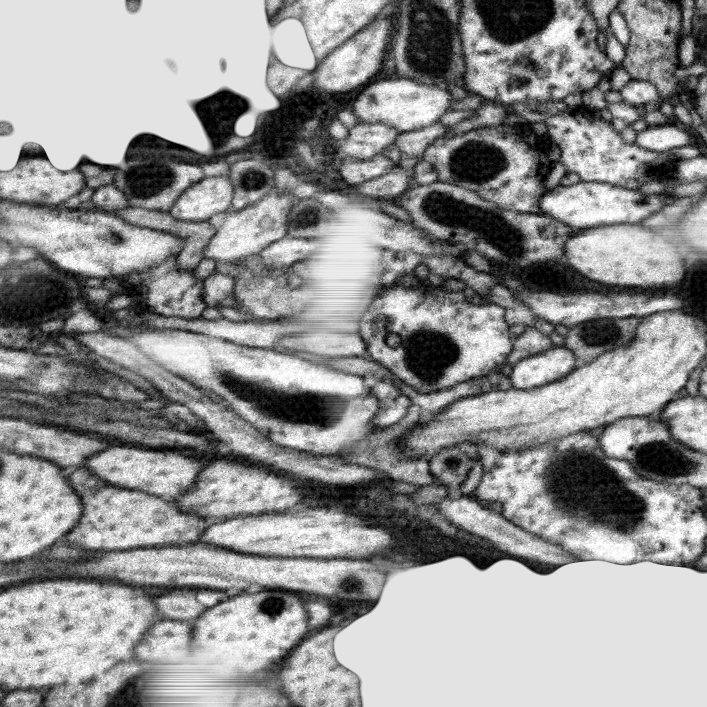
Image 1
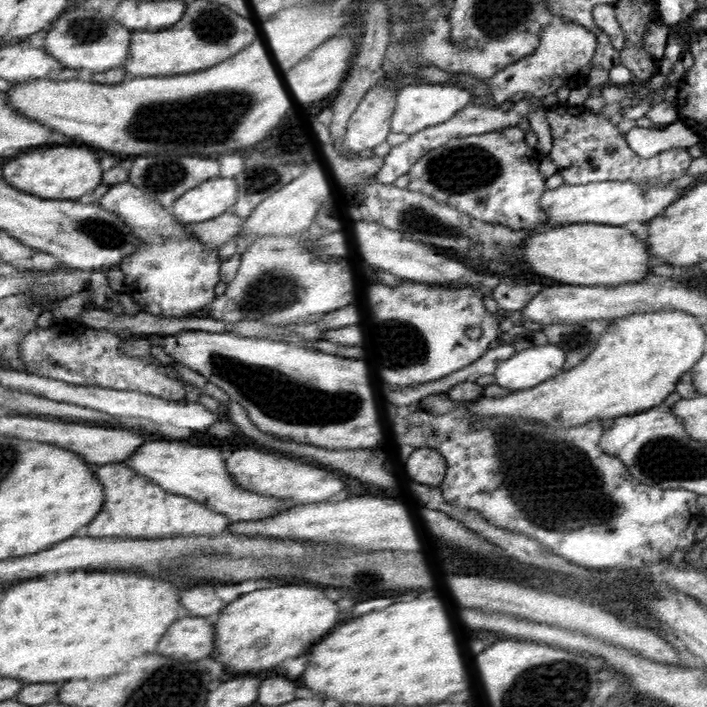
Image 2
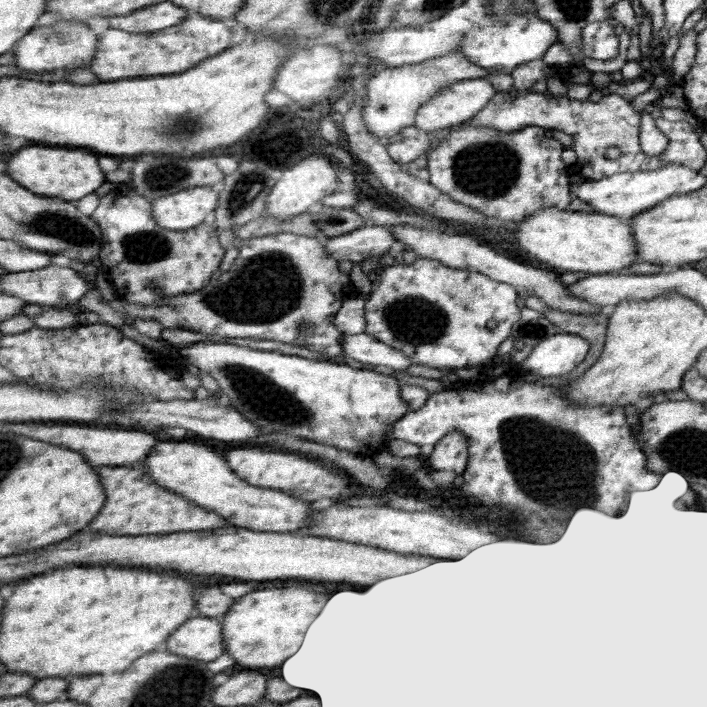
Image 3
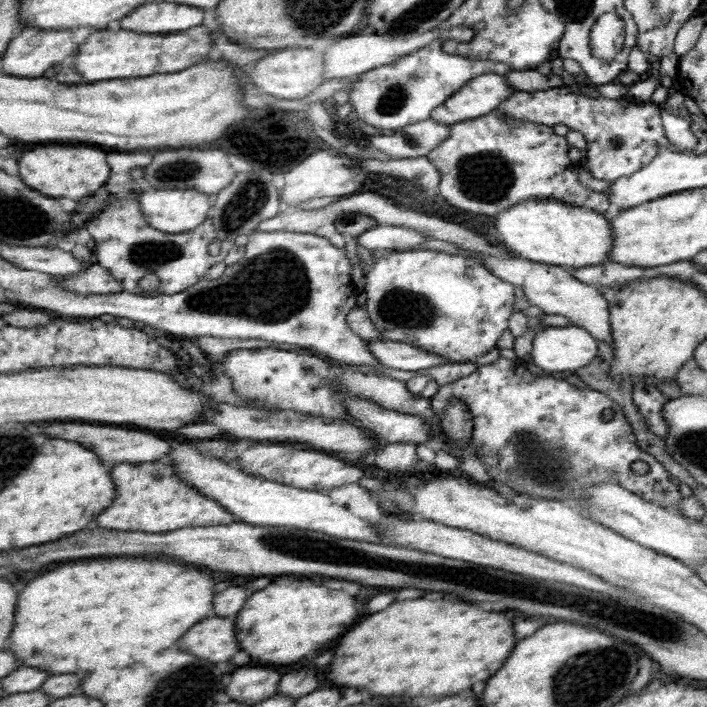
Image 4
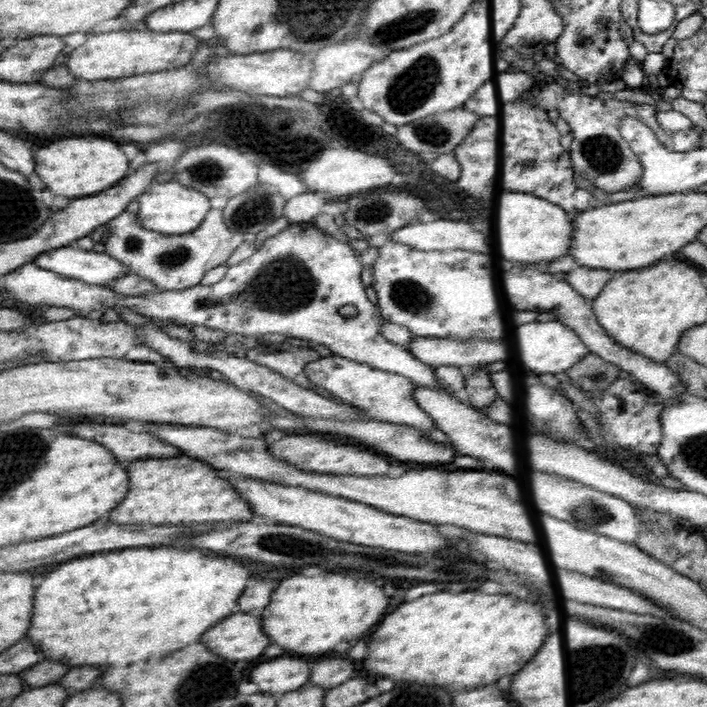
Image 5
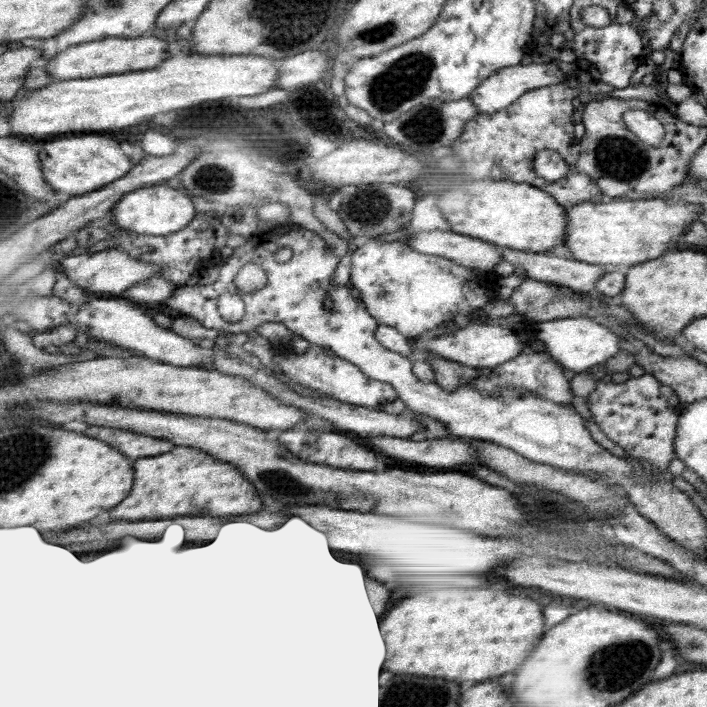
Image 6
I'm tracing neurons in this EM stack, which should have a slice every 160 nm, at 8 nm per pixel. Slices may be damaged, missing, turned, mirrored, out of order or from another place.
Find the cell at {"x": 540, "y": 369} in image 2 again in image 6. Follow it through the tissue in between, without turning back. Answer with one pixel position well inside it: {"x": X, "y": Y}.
{"x": 577, "y": 344}

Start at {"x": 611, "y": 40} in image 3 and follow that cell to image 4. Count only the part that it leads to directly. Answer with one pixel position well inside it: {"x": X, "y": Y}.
{"x": 607, "y": 37}

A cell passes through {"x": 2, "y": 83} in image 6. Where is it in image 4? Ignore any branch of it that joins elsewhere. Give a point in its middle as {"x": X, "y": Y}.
{"x": 33, "y": 52}

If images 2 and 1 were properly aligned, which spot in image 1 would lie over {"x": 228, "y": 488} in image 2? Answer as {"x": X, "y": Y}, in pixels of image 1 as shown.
{"x": 219, "y": 491}

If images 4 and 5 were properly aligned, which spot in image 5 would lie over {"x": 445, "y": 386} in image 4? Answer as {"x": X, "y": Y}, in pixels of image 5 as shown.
{"x": 473, "y": 383}

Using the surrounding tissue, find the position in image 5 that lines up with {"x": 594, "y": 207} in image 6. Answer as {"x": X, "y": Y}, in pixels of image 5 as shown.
{"x": 580, "y": 208}

